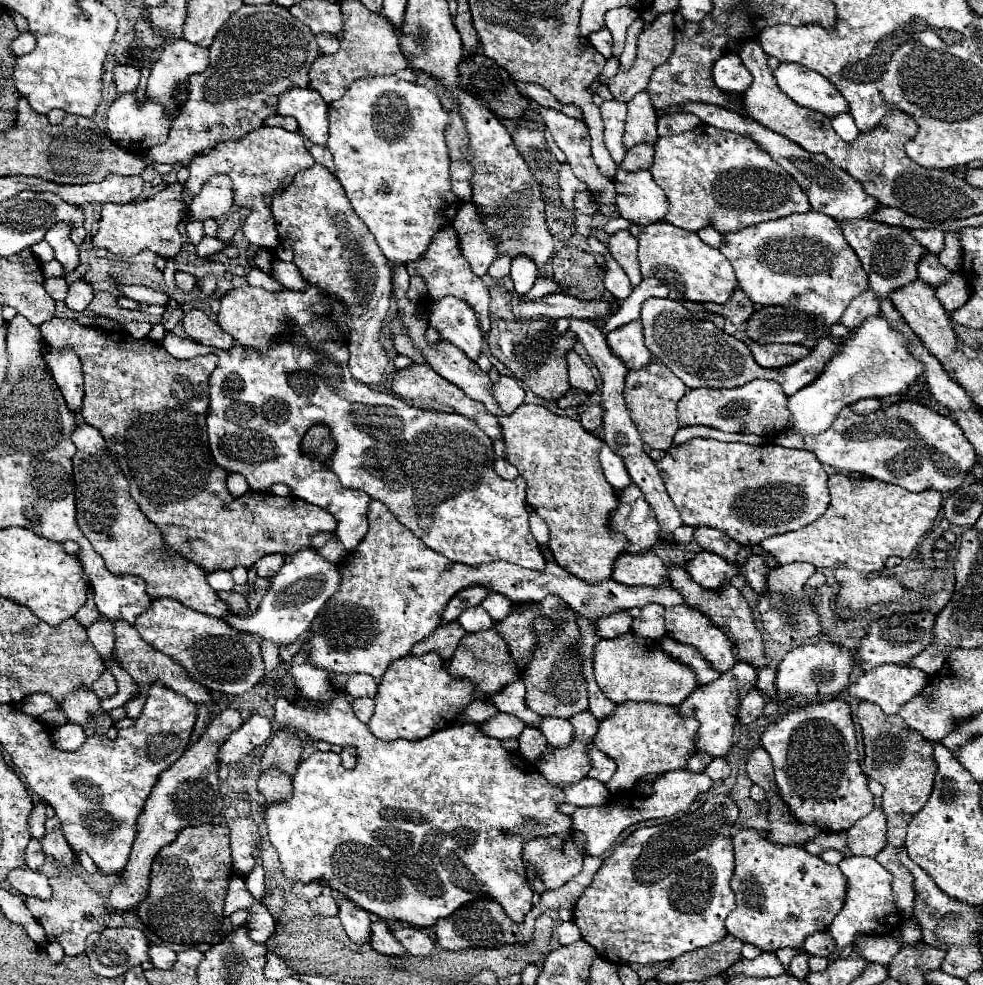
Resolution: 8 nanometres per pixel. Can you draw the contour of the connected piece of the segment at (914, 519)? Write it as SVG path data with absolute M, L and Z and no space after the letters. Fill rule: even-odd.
M829 475L829 491L831 491L831 503L827 511L821 515L821 519L809 523L805 527L805 533L801 531L787 532L765 539L762 547L765 551L776 557L780 564L793 562L807 562L815 568L835 567L835 579L841 585L839 591L839 609L841 611L865 611L873 603L883 603L883 601L895 601L905 593L905 587L891 577L865 577L868 573L877 571L885 565L887 557L901 557L907 559L911 557L913 549L919 543L919 537L925 535L931 527L933 521L941 509L941 493L939 491L921 491L921 493L911 493L899 485L889 485L879 479L865 479L865 477L851 477L851 475Z

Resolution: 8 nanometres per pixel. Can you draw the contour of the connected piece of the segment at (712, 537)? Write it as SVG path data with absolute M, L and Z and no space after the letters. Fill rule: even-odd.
M695 527L695 541L699 543L699 547L703 551L717 553L723 559L727 559L729 563L735 563L735 553L737 553L739 545L733 539L729 539L725 533L721 533L719 529Z

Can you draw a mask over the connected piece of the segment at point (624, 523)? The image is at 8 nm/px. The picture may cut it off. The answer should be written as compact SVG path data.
M635 483L621 491L619 505L609 515L609 529L627 537L629 547L625 547L623 553L647 553L661 541L655 513Z

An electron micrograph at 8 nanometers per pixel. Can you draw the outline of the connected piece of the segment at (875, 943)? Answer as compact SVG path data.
M867 935L859 943L863 943L861 953L865 955L865 959L869 957L871 963L881 963L881 965L889 965L889 957L893 957L901 947L897 941L893 941L887 935L881 935L881 937Z

